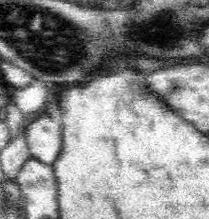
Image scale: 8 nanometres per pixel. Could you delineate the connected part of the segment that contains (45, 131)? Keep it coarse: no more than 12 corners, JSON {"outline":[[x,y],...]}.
{"outline":[[42,114],[25,130],[31,157],[53,165],[63,148],[56,118]]}

